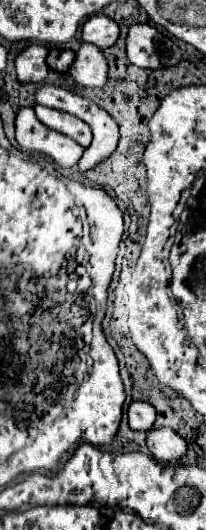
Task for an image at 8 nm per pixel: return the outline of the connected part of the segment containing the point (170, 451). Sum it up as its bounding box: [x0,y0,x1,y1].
[148,429,186,461]

